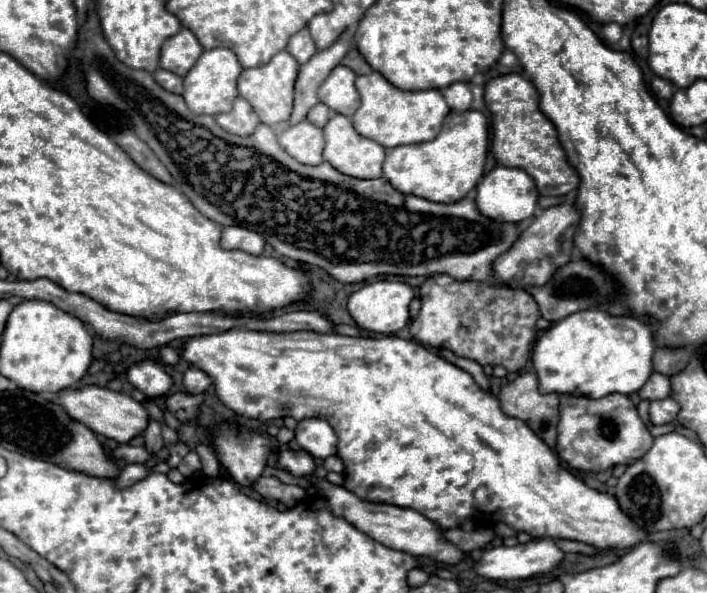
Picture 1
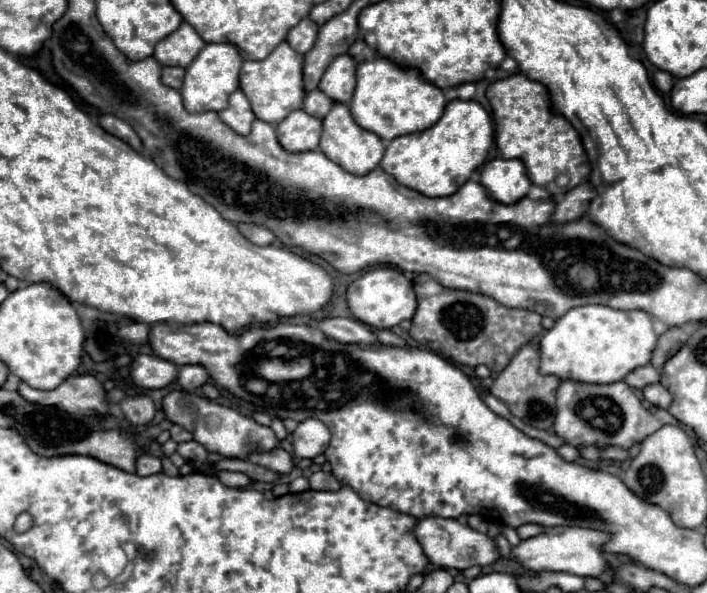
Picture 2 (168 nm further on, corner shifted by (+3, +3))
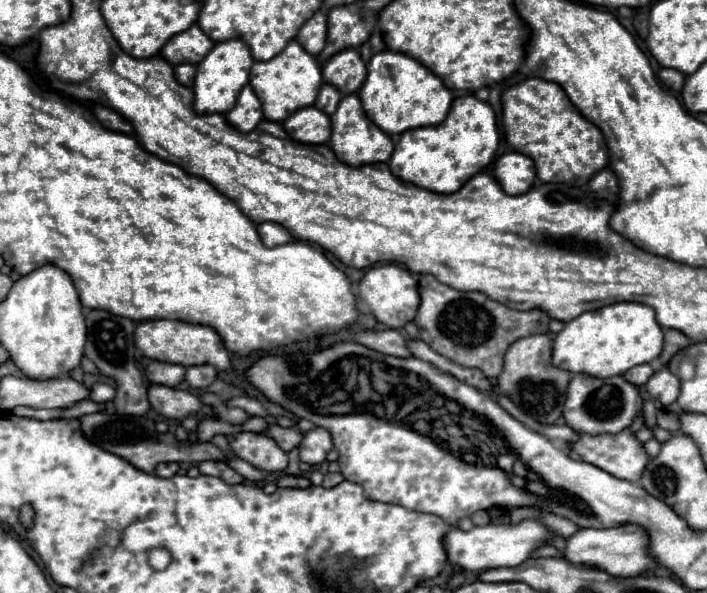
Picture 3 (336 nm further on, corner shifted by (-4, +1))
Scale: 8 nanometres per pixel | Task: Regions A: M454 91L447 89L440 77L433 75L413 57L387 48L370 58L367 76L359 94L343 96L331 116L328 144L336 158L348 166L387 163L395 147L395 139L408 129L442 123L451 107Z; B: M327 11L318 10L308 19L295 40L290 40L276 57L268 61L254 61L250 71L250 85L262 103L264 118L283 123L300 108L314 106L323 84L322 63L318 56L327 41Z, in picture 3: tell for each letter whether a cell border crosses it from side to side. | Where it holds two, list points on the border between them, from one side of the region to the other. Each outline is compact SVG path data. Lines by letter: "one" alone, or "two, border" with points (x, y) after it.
A: two, border (359, 94), (361, 107), (367, 116), (394, 137)
B: two, border (294, 40), (306, 50), (317, 57)

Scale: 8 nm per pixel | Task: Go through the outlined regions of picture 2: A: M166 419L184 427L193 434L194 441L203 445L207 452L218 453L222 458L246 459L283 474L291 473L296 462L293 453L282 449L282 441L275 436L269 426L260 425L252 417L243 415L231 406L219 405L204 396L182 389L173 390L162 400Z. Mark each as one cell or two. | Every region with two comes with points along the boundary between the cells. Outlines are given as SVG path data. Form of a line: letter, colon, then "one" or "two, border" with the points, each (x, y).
A: two, border (280, 445), (278, 444), (270, 450), (254, 451), (248, 457), (249, 459)

